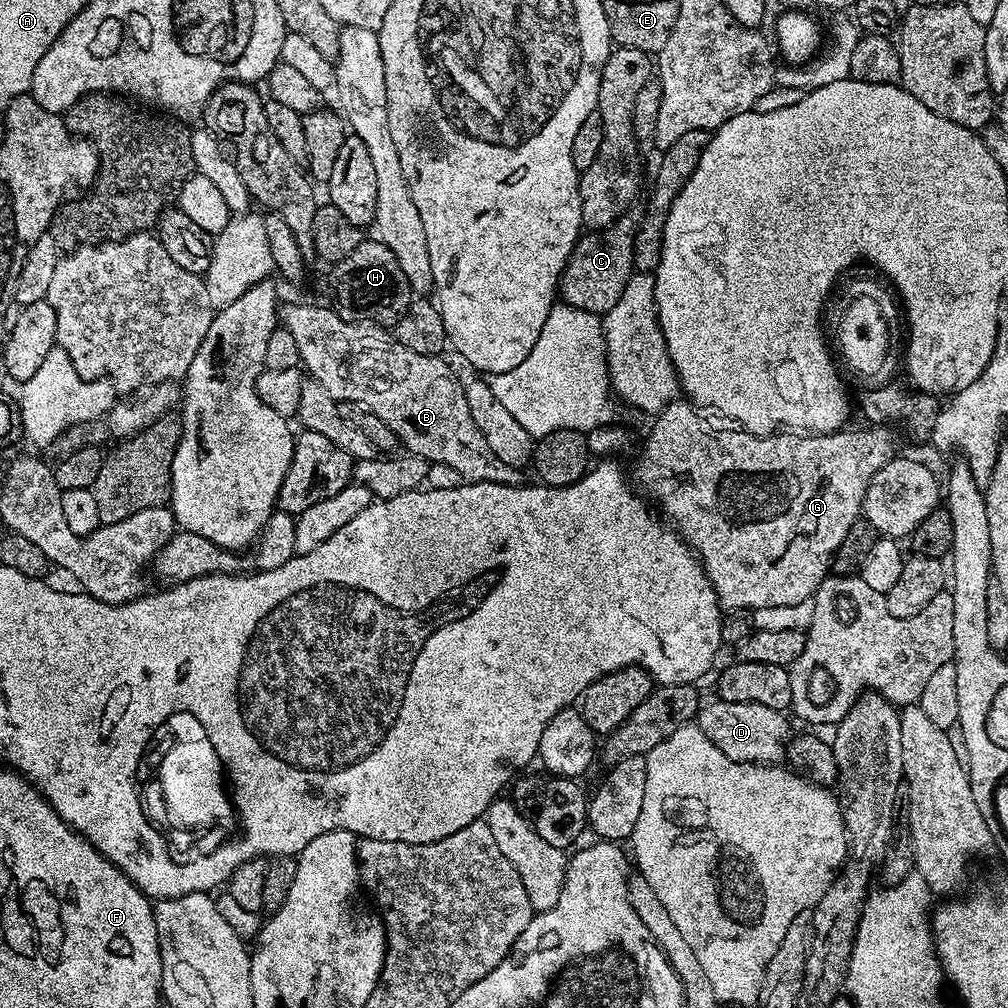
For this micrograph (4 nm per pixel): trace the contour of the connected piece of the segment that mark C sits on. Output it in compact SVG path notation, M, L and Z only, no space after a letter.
M633 206L608 228L581 235L560 275L558 296L563 303L597 314L614 310L614 302L622 298L622 290L626 290L626 282L634 271L634 238L640 229L641 215L641 209Z

